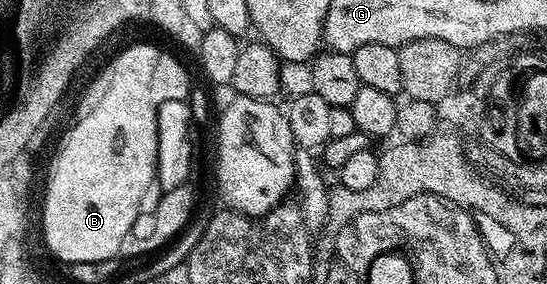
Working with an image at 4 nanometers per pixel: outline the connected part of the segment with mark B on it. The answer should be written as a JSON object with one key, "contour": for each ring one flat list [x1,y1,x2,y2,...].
{"contour":[[148,42,128,46,105,64,97,78,95,75,89,81,84,114,78,118,60,162,55,164,52,194,47,197,47,239,52,241,52,250,58,252,57,263,117,257,124,250,125,239,133,233,132,225,139,220,148,193,157,185,158,122,152,122,152,94,148,94,148,86,152,86,152,66,156,66,156,49]]}

